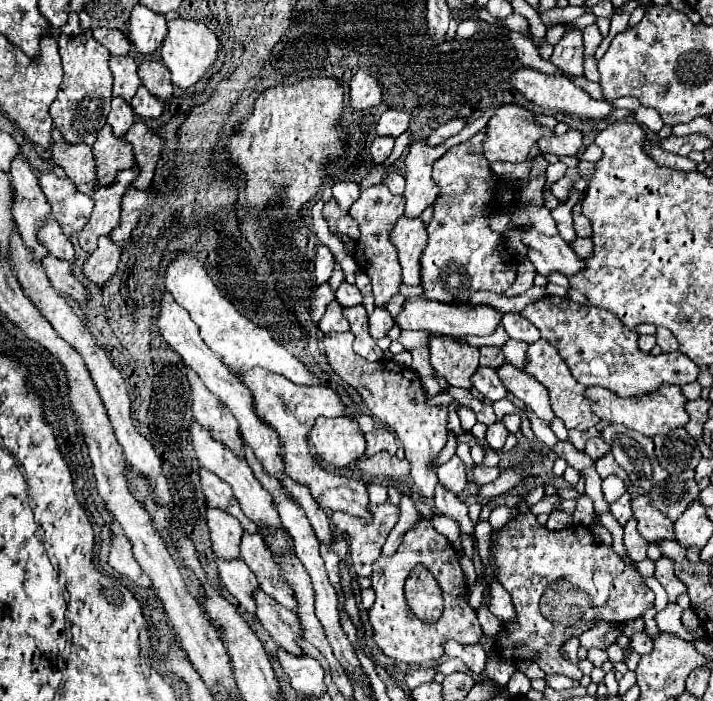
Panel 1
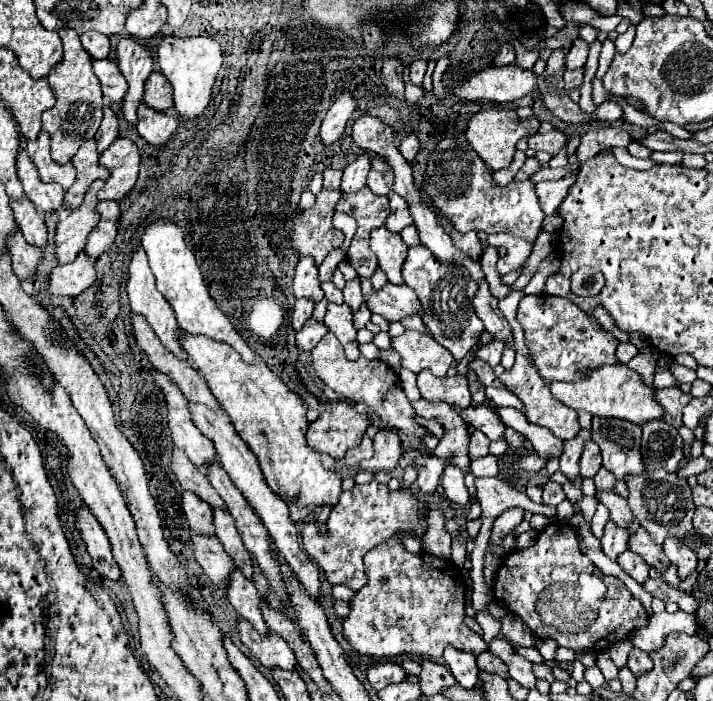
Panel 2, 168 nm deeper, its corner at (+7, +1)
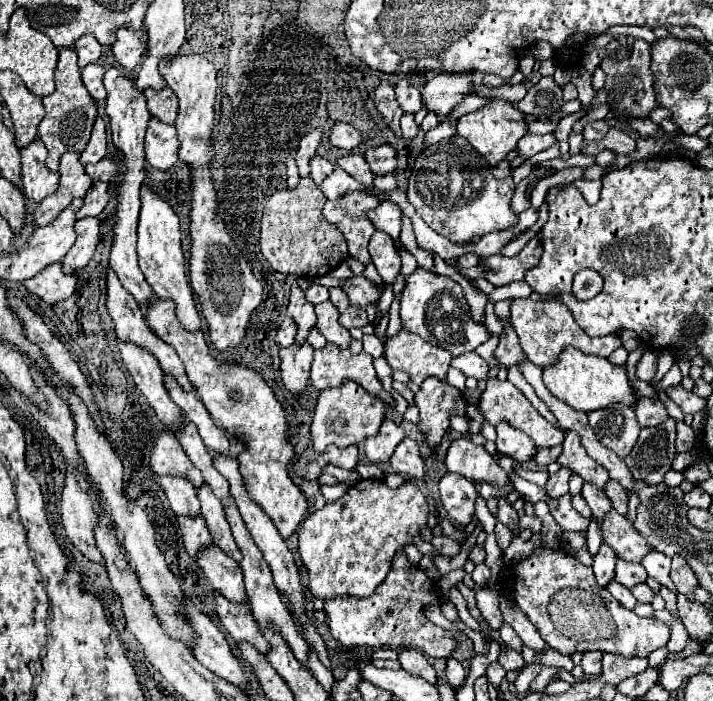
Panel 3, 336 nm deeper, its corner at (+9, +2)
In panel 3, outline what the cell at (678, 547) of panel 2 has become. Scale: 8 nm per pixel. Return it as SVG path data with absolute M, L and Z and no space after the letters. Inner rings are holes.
M673 555L673 565L671 565L671 579L677 585L677 591L683 593L685 597L693 599L693 587L697 585L697 577L693 569L681 559L681 555Z

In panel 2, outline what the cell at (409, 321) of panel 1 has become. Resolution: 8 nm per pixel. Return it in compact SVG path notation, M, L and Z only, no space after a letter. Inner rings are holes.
M387 282L381 290L373 288L365 296L365 304L371 312L381 314L389 322L397 322L409 314L421 314L423 312L415 292L411 292L411 288L407 288L405 284L395 286L395 284Z

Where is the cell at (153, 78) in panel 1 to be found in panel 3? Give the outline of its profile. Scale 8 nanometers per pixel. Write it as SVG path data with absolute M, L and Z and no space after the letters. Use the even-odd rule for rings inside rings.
M163 87L161 91L147 89L145 97L147 97L147 109L153 117L157 117L163 123L175 121L175 117L177 117L177 95L169 87Z

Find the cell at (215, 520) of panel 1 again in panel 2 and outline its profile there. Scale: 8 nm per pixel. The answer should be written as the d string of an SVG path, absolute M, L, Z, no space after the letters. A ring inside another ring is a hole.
M183 492L181 494L181 504L183 504L183 512L185 518L189 522L189 528L193 532L201 532L201 534L215 534L215 526L213 526L213 510L207 502L203 502L199 496L195 496L193 492Z

